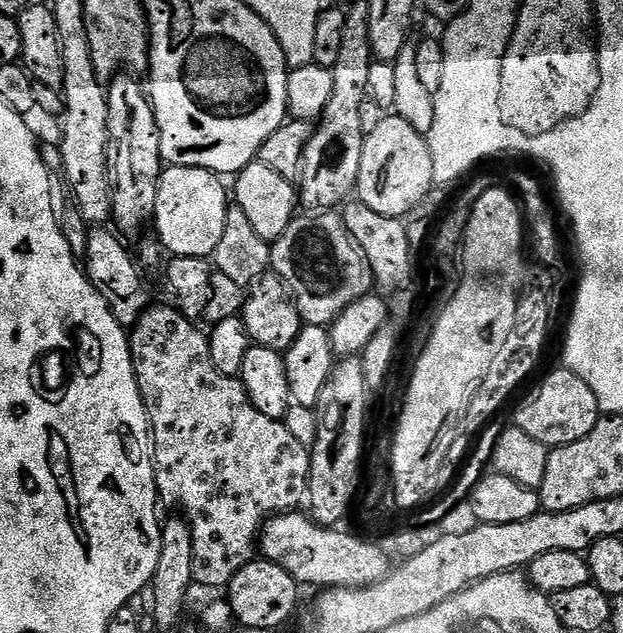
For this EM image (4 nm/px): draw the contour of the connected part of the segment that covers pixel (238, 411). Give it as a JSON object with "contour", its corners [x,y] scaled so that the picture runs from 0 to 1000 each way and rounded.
{"contour":[[[247,483],[236,485],[234,491],[228,494],[223,506],[218,507],[215,517],[207,520],[205,536],[209,539],[209,564],[215,573],[215,589],[218,591],[218,603],[222,605],[222,615],[228,624],[228,632],[234,638],[234,656],[241,659],[241,681],[244,684],[244,719],[247,722],[247,760],[254,769],[254,780],[262,798],[266,796],[287,796],[299,810],[295,810],[295,820],[300,828],[305,829],[308,837],[308,875],[311,877],[311,886],[308,888],[308,907],[311,908],[311,923],[316,927],[324,929],[356,929],[361,930],[372,919],[372,913],[379,913],[379,907],[385,907],[385,900],[393,894],[396,888],[409,883],[411,867],[416,864],[416,847],[421,837],[422,828],[433,820],[435,815],[443,815],[456,809],[470,809],[480,801],[478,795],[490,791],[494,784],[494,773],[498,769],[498,716],[494,708],[482,700],[475,692],[464,684],[459,671],[454,665],[438,664],[430,660],[424,654],[417,654],[417,648],[411,648],[411,641],[401,638],[398,622],[392,616],[387,599],[374,594],[356,594],[353,585],[347,585],[347,578],[340,572],[337,564],[337,539],[329,523],[323,524],[318,520],[319,513],[310,506],[303,506],[295,496],[289,496],[286,488],[278,483],[268,483],[268,487],[247,487]]]}

